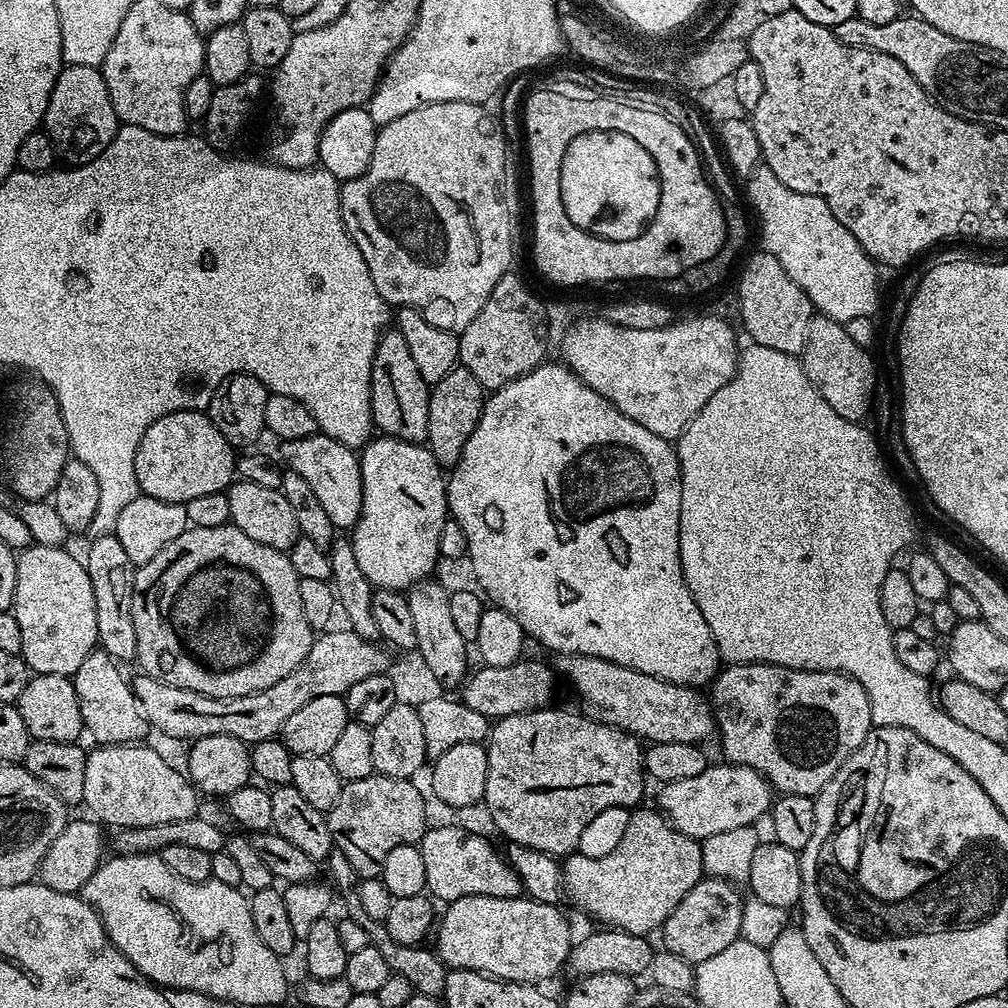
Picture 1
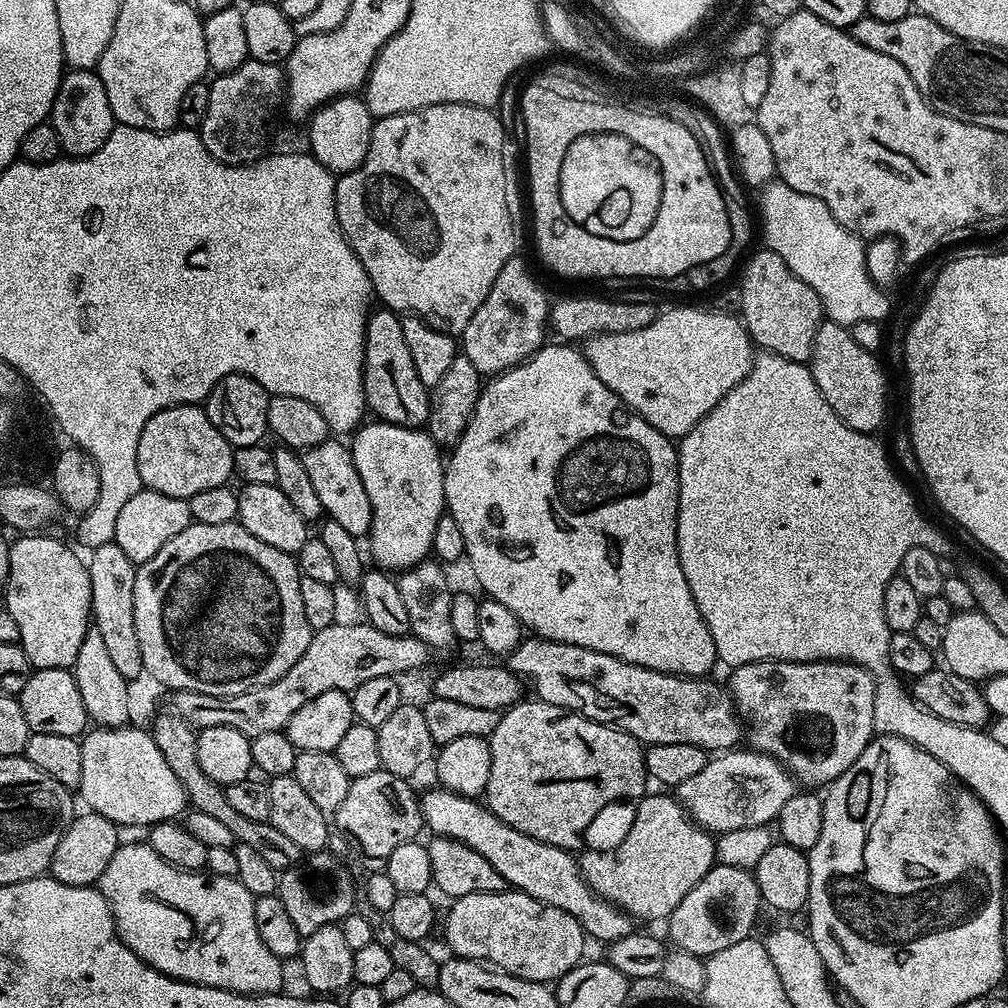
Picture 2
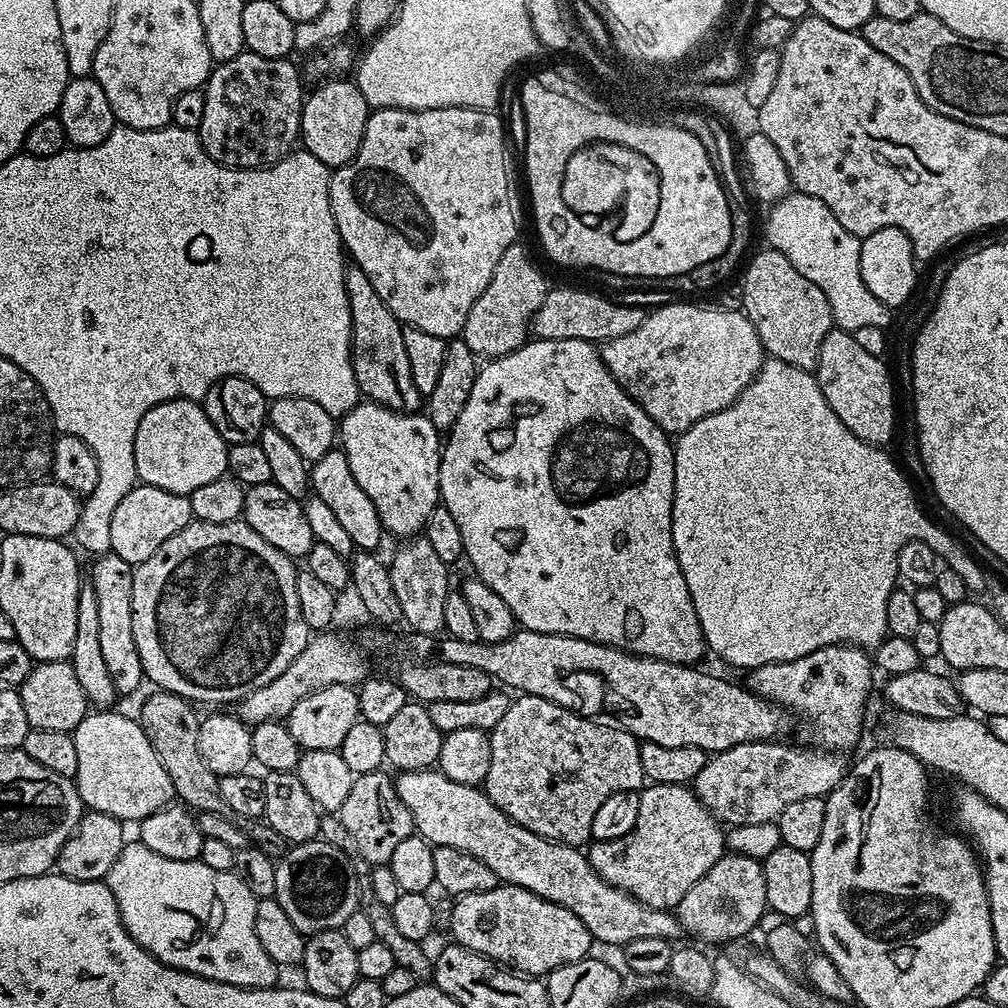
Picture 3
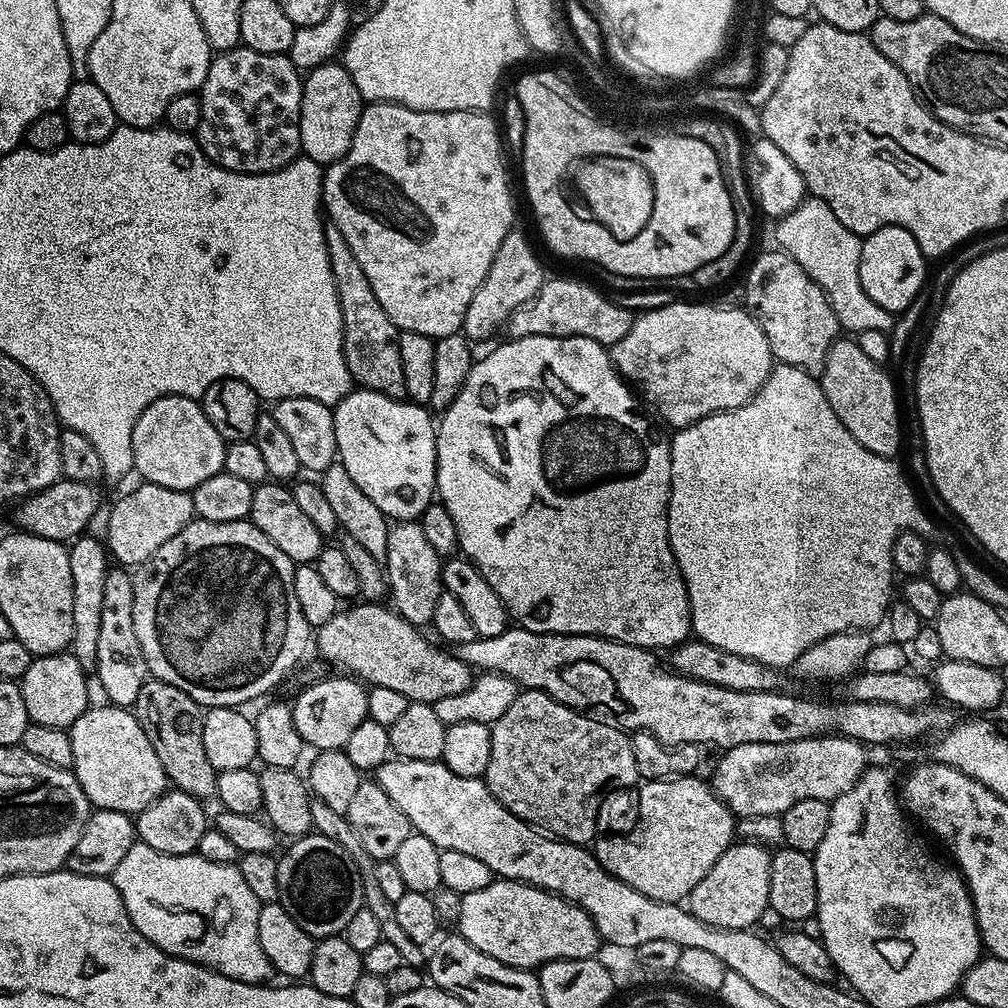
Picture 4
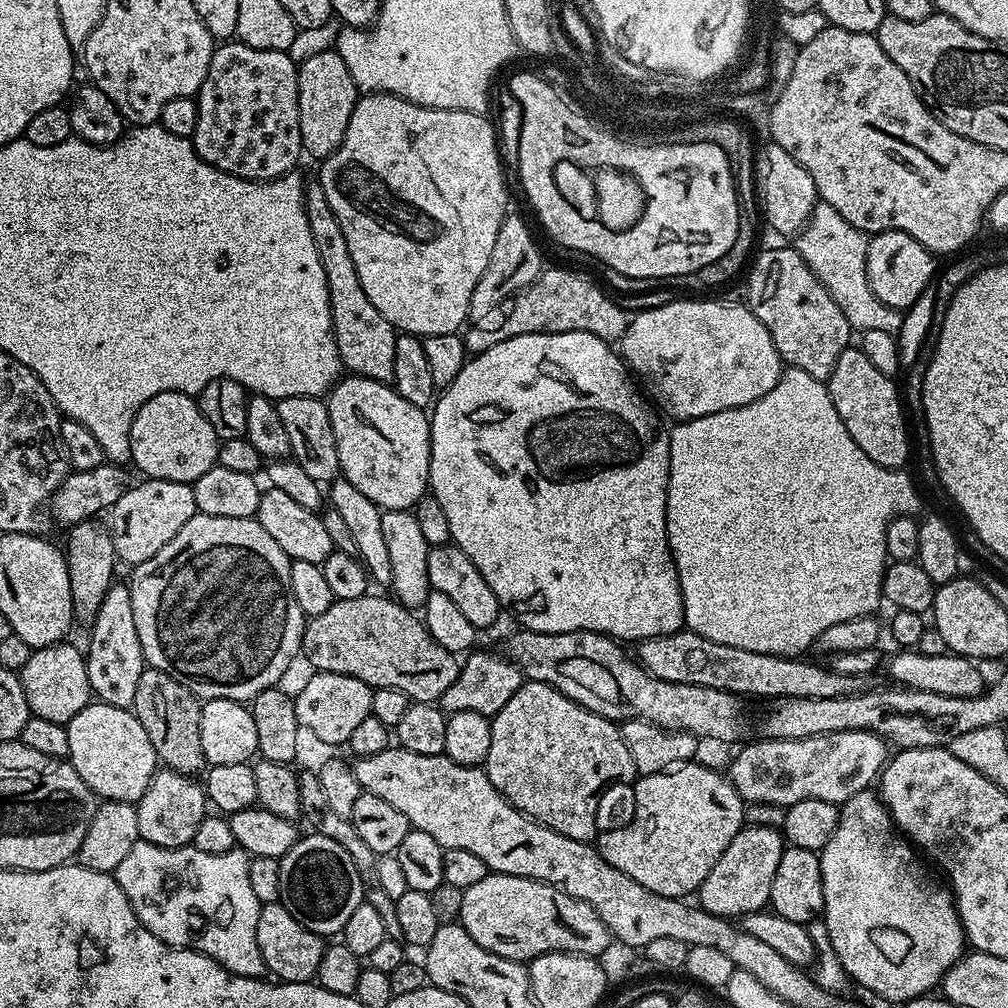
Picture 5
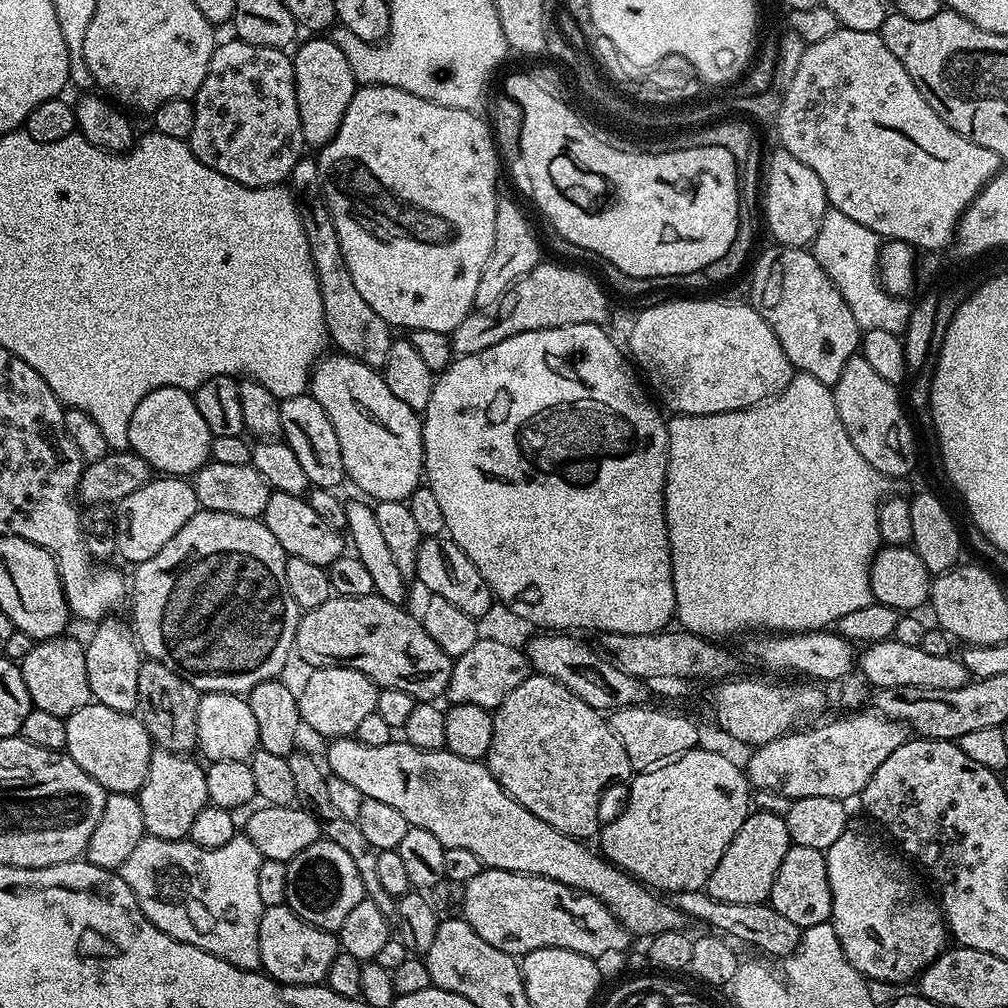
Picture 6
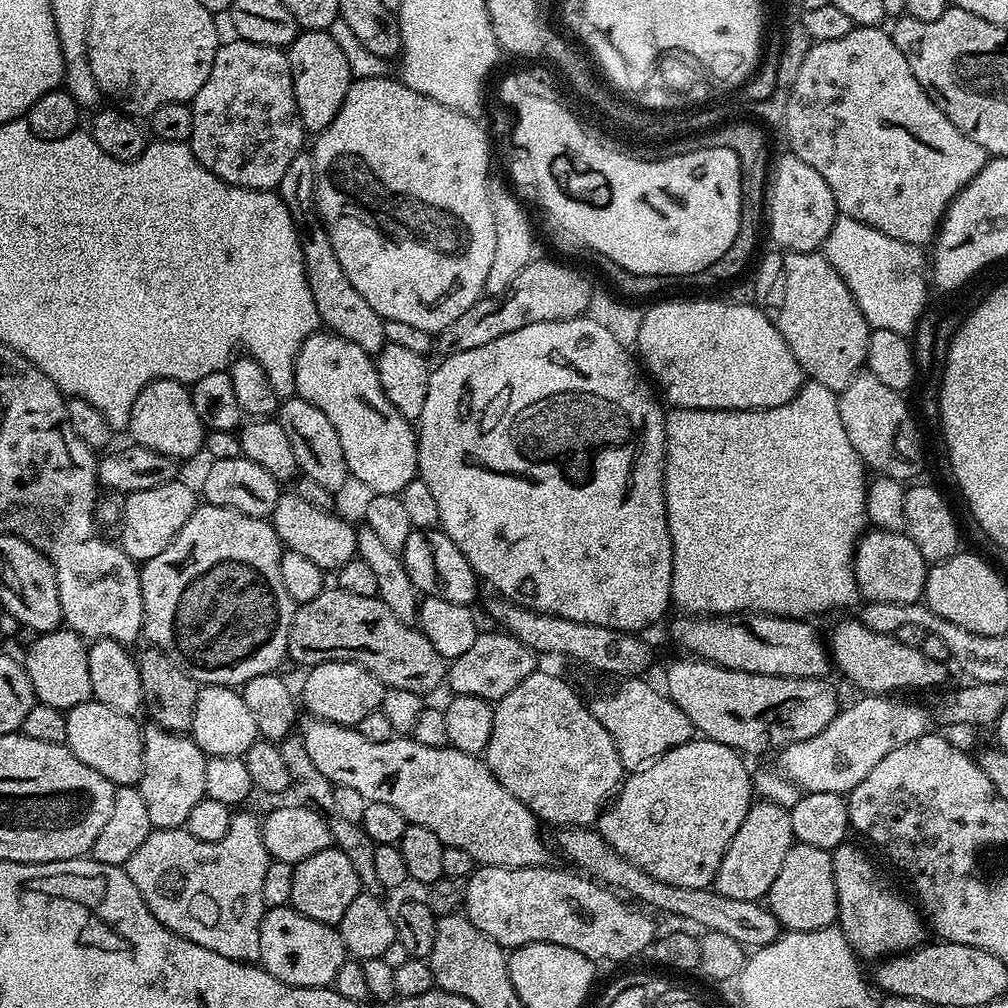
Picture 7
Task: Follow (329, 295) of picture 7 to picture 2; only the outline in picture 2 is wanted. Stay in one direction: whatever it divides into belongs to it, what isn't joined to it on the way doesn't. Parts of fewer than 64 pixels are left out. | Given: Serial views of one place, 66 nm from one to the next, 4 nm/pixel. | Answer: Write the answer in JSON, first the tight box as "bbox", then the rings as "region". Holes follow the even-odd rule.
{"bbox":[364,307,430,428],"region":[[[377,307],[369,315],[364,339],[364,402],[369,413],[373,412],[376,420],[384,420],[394,426],[407,428],[424,428],[428,422],[428,401],[430,389],[418,378],[414,370],[414,358],[406,346],[406,337],[402,335],[402,319],[391,308]]]}

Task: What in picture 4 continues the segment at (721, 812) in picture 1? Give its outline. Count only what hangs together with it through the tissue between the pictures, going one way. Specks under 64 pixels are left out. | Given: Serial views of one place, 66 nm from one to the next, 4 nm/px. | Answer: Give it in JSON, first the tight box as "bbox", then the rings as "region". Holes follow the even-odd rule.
{"bbox":[710,734,867,816],"region":[[[833,734],[812,736],[809,740],[795,740],[781,744],[743,744],[727,749],[710,775],[712,791],[732,815],[780,816],[794,802],[806,798],[837,800],[867,767],[865,747],[857,740]]]}

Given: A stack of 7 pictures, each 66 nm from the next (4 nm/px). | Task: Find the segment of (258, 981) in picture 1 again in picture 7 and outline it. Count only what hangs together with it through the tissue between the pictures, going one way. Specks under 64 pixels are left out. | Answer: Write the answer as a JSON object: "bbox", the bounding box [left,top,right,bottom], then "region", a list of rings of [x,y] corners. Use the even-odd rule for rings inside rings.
{"bbox":[126,828,266,961],"region":[[[157,828],[152,831],[148,840],[142,842],[138,850],[134,850],[127,862],[126,871],[134,886],[138,886],[138,894],[142,894],[150,914],[154,914],[154,918],[158,918],[162,926],[198,946],[206,946],[206,950],[214,950],[214,954],[222,954],[222,958],[259,961],[260,919],[266,911],[262,891],[252,892],[248,900],[236,900],[236,896],[228,896],[228,864],[224,864],[224,876],[220,876],[220,868],[216,868],[216,856],[212,856],[212,848],[204,848],[204,842],[191,836],[186,829]]]}

